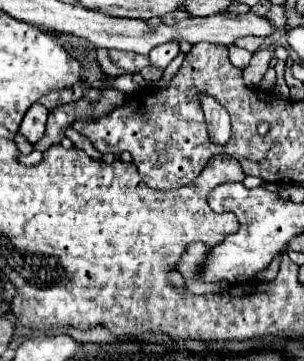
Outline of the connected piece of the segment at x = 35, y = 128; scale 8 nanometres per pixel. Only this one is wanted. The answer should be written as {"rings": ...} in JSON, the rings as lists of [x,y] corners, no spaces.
{"rings":[[[37,102],[35,106],[31,106],[31,110],[27,110],[27,114],[19,126],[19,134],[23,134],[31,144],[41,140],[45,134],[47,114],[49,114],[49,110],[43,104]]]}

